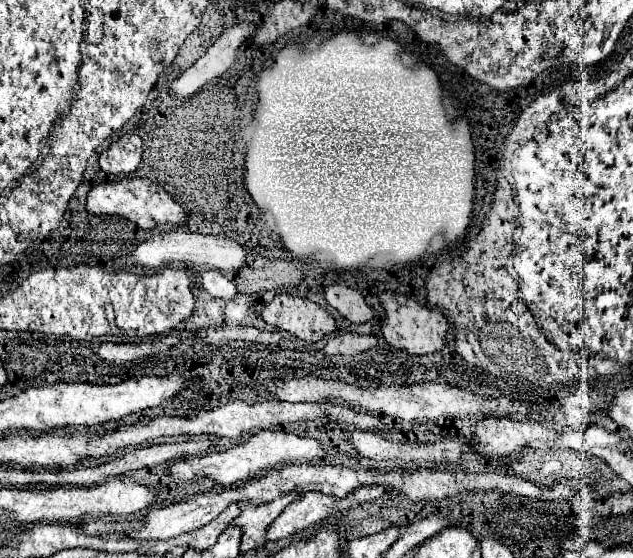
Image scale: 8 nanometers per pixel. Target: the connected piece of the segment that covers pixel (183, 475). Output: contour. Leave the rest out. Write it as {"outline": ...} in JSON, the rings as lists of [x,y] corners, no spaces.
{"outline":[[[259,431],[257,435],[247,439],[247,443],[239,443],[233,449],[211,451],[201,457],[187,457],[183,461],[175,461],[169,465],[169,471],[177,483],[191,481],[191,479],[203,475],[203,477],[211,477],[213,481],[217,481],[225,487],[233,487],[237,483],[253,481],[253,479],[261,477],[265,471],[278,468],[286,462],[313,463],[313,461],[323,461],[327,457],[329,457],[329,451],[325,451],[317,439],[295,437],[294,434],[284,431]]]}

